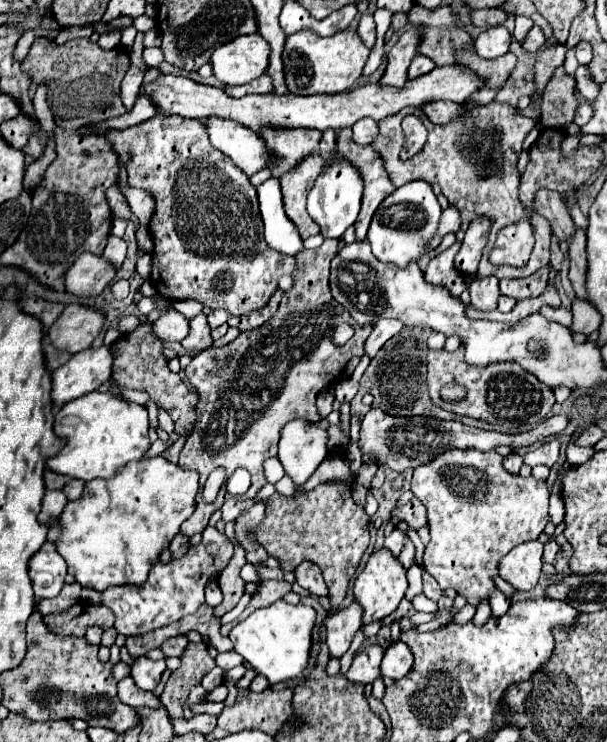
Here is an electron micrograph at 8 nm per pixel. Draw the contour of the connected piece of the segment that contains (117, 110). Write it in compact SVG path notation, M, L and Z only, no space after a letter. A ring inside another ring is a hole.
M38 37L26 55L24 69L32 75L34 83L48 85L48 105L62 129L76 131L82 125L108 121L126 113L120 99L120 83L130 69L130 53L124 47L102 49L90 39L72 39L58 45L50 37Z

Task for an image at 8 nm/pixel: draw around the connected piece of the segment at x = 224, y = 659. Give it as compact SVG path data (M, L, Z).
M224 651L224 653L218 653L218 657L216 657L216 665L222 667L224 671L228 671L240 663L242 663L242 657L236 651Z

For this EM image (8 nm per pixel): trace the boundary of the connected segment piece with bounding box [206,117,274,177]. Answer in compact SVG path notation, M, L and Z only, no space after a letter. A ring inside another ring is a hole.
M210 117L206 127L212 145L230 157L248 177L272 163L274 153L266 147L266 141L248 127L218 117Z

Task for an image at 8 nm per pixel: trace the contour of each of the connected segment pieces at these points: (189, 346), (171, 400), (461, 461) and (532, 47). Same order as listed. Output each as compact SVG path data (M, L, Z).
M198 315L190 319L190 335L182 341L182 345L186 351L204 351L214 345L206 315Z
M140 323L132 333L122 335L114 345L112 345L112 355L114 355L114 367L112 367L112 379L126 387L126 389L142 389L150 395L150 399L168 415L172 417L176 425L178 435L188 435L194 427L196 415L196 393L192 393L184 381L180 379L178 373L172 373L168 369L168 363L162 355L162 341L154 335L152 323Z
M450 449L444 455L438 455L434 461L414 469L412 475L412 493L428 509L428 527L432 539L424 553L426 571L438 581L442 589L456 589L474 607L478 607L482 601L488 601L490 591L496 589L494 577L498 577L500 559L516 545L538 539L550 521L550 491L546 483L536 481L534 477L524 479L520 475L512 475L504 469L502 461L504 457L496 451L484 453L478 449Z
M534 25L534 27L530 29L530 33L526 35L526 41L522 43L522 47L524 47L526 51L538 53L538 51L542 51L542 49L544 49L544 43L546 43L546 39L544 39L544 33L542 33L542 29Z

